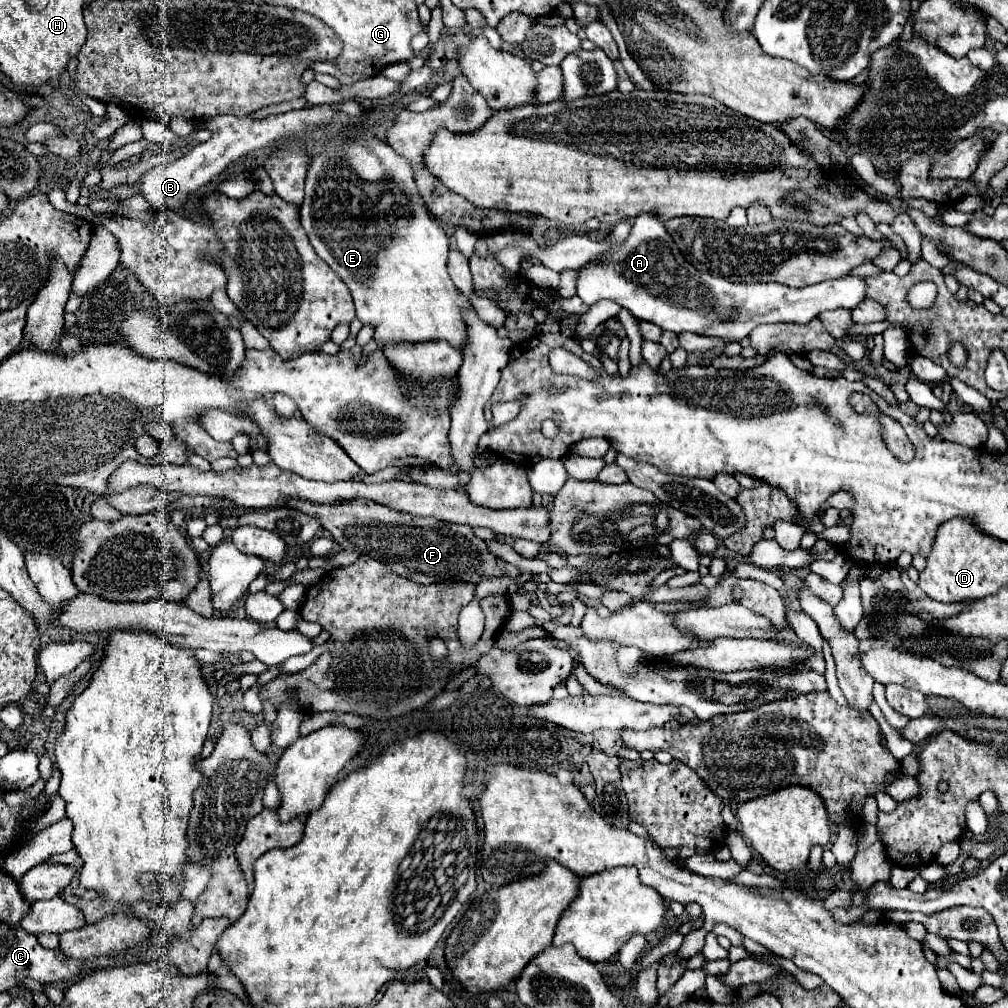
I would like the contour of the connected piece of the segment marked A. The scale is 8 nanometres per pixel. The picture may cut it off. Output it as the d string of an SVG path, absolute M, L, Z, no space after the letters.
M641 213L635 217L631 235L625 245L615 247L607 261L589 265L579 271L577 295L583 303L593 305L599 299L613 299L629 309L637 319L659 325L665 331L691 331L707 337L739 341L761 323L797 323L807 325L827 309L853 309L867 297L863 277L841 277L803 289L791 289L779 283L733 283L723 277L697 271L679 253L663 217Z

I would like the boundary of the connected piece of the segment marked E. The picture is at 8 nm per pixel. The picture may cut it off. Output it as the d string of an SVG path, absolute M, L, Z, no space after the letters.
M361 133L359 139L333 141L331 149L309 163L305 201L299 209L299 217L317 255L349 287L357 319L363 325L375 327L373 339L379 349L385 349L387 343L423 341L447 341L455 349L465 349L467 323L463 321L463 311L473 309L473 305L447 273L449 235L423 203L413 181L411 163L397 155L387 143L371 133Z

